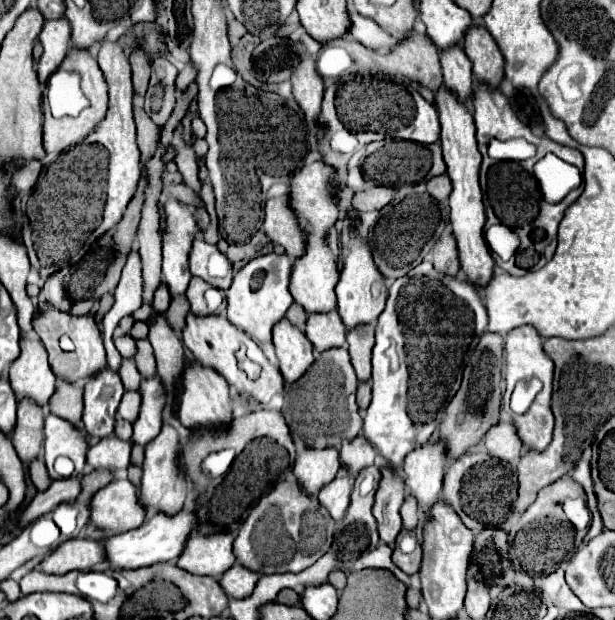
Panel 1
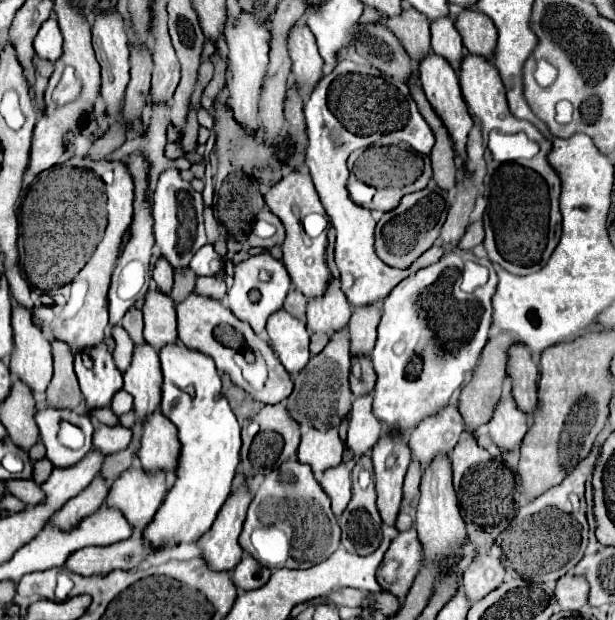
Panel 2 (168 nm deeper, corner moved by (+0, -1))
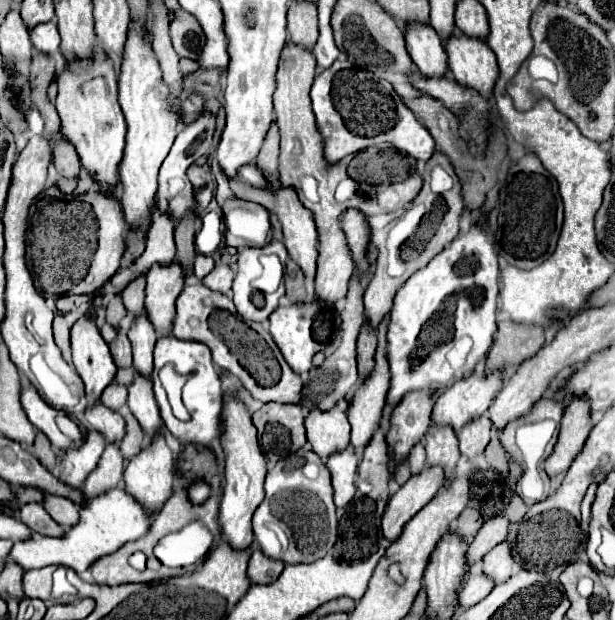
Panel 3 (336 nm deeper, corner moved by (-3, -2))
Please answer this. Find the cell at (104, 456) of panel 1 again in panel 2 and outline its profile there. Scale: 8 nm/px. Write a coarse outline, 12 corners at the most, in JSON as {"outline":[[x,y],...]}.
{"outline":[[98,425],[94,449],[112,455],[130,445],[132,431],[122,425]]}

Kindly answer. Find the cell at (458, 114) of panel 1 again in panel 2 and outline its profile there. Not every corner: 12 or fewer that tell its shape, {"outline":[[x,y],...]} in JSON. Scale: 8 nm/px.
{"outline":[[434,51],[418,79],[444,121],[456,155],[466,159],[472,117],[456,71]]}

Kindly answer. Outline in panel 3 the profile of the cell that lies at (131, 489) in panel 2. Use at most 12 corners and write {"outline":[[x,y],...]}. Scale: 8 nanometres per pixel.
{"outline":[[157,436],[125,466],[125,490],[155,514],[171,496],[173,456]]}

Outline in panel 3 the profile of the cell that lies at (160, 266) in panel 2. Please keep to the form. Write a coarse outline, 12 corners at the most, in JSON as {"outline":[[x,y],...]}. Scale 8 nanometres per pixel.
{"outline":[[155,216],[147,248],[135,264],[175,260],[173,224]]}

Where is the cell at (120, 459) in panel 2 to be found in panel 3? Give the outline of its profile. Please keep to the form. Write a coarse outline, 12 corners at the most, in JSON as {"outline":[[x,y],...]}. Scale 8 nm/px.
{"outline":[[127,414],[127,436],[119,444],[129,462],[143,448],[143,430],[133,414]]}

